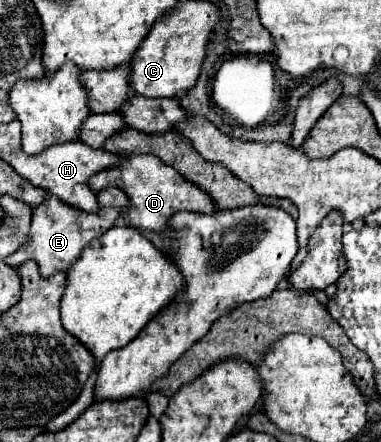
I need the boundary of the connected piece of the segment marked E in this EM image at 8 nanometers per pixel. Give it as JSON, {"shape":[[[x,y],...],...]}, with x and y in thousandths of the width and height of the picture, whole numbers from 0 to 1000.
{"shape":[[[126,443],[115,452],[115,462],[100,462],[89,471],[84,543],[63,552],[63,566],[68,566],[73,584],[100,597],[105,624],[126,629],[136,615],[173,615],[194,597],[199,579],[210,579],[210,570],[220,566],[220,557],[231,548],[268,534],[283,516],[299,511],[310,484],[315,484],[310,471],[289,475],[289,484],[278,484],[278,489],[262,489],[247,480],[210,480],[199,471],[178,471],[173,462],[157,462],[157,452],[147,452],[147,443]]]}

